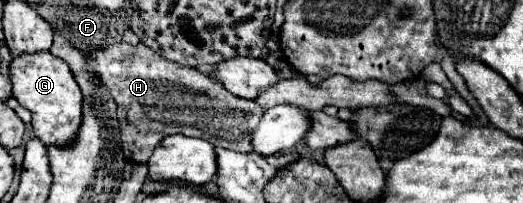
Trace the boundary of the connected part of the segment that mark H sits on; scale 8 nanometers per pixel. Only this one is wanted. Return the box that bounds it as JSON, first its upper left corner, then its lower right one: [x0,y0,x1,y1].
[87,43,263,163]

